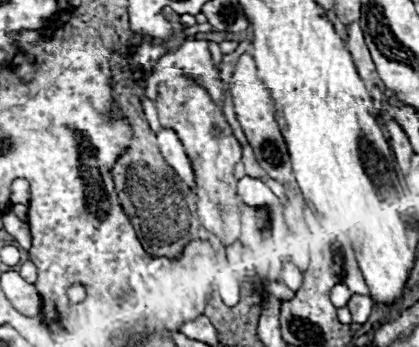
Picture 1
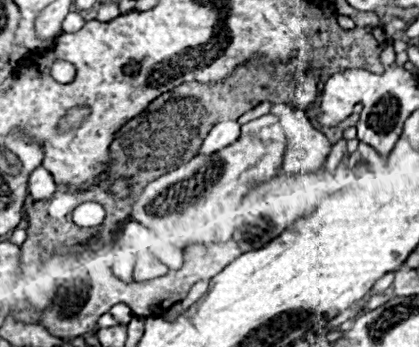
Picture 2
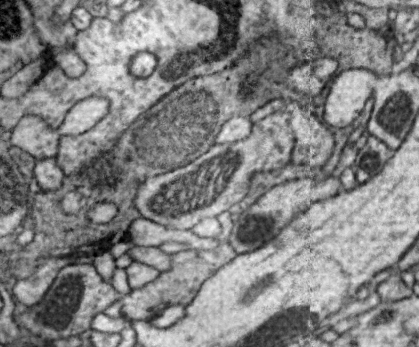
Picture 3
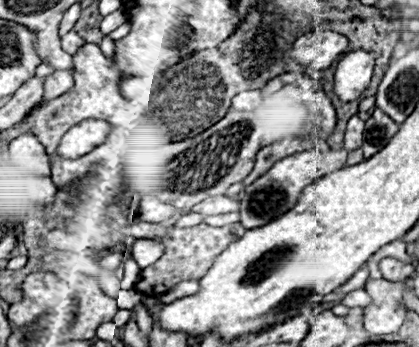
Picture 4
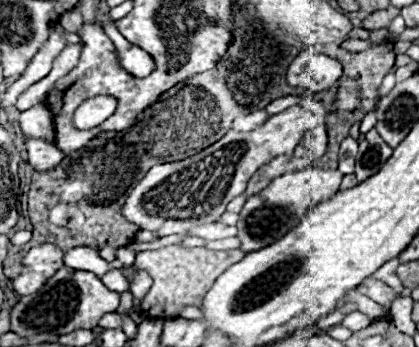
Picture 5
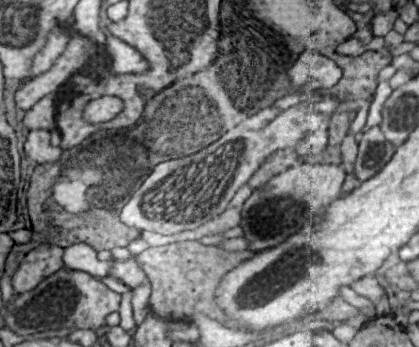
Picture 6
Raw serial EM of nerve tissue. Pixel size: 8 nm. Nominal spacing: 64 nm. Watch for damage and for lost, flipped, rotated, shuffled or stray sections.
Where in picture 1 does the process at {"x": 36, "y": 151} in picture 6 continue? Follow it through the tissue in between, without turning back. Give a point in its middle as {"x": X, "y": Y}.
{"x": 202, "y": 328}

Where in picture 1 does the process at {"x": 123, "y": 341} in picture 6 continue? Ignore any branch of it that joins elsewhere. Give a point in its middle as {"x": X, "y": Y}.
{"x": 361, "y": 305}

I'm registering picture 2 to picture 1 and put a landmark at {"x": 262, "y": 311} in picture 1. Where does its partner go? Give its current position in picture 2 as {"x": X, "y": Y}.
{"x": 71, "y": 250}

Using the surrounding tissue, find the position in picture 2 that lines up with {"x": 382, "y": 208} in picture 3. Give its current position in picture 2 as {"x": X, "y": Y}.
{"x": 391, "y": 204}

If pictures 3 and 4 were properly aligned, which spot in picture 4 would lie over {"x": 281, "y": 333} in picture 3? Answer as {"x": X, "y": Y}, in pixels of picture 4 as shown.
{"x": 287, "y": 309}

